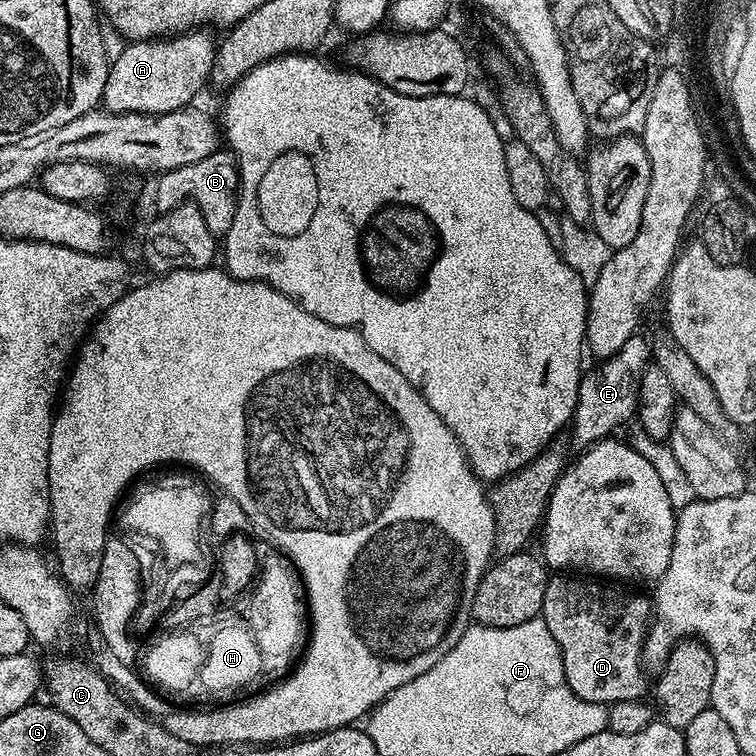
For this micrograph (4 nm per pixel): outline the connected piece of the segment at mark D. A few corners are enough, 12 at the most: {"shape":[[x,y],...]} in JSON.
{"shape":[[553,575],[539,615],[570,690],[607,706],[650,688],[654,604]]}

